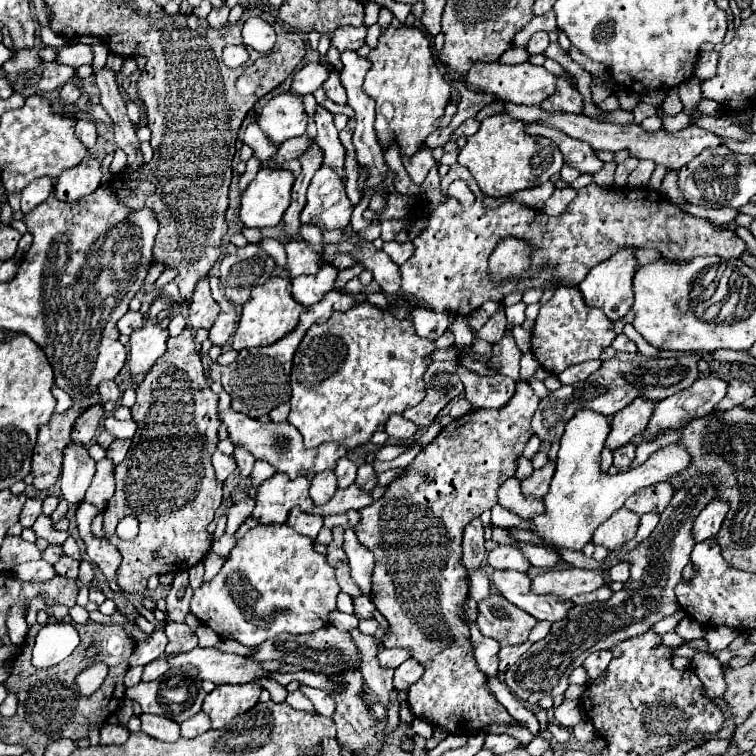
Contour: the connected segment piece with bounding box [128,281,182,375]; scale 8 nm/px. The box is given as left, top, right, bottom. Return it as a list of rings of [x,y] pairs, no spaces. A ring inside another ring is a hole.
[[[170,281],[164,287],[152,287],[142,295],[142,307],[140,313],[144,317],[144,323],[140,329],[134,329],[130,335],[130,357],[128,357],[128,367],[130,373],[146,373],[154,361],[164,355],[166,351],[166,341],[168,341],[168,323],[172,317],[182,313],[182,303],[180,303],[180,291],[174,281]]]

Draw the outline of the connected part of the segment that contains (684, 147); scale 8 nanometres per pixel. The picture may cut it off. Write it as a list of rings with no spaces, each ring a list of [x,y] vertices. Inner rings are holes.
[[[506,103],[506,109],[504,109],[506,115],[512,115],[516,119],[522,119],[524,117],[540,117],[546,125],[556,125],[556,129],[568,133],[570,137],[574,139],[580,139],[580,141],[586,141],[590,143],[590,147],[594,151],[610,151],[610,153],[616,153],[616,151],[622,151],[626,149],[630,153],[630,157],[636,157],[636,159],[650,159],[654,163],[660,163],[668,169],[680,169],[684,167],[686,163],[690,163],[696,155],[700,155],[704,149],[714,149],[714,147],[720,147],[724,145],[720,137],[716,137],[714,133],[698,127],[698,125],[690,125],[682,131],[676,131],[676,133],[668,133],[664,129],[658,129],[654,133],[650,131],[644,131],[640,125],[616,125],[616,123],[602,123],[602,121],[596,121],[592,117],[586,117],[586,115],[570,115],[570,113],[544,113],[542,107],[526,107],[526,105],[512,105],[512,103]]]

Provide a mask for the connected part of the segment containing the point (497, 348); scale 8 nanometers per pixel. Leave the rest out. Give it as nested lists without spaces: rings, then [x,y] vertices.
[[[510,329],[504,333],[504,337],[500,339],[500,343],[494,345],[494,355],[492,355],[492,363],[498,367],[498,371],[510,379],[514,379],[516,383],[520,383],[520,371],[518,371],[518,365],[520,365],[520,349],[516,347],[514,343],[514,337],[510,333]]]

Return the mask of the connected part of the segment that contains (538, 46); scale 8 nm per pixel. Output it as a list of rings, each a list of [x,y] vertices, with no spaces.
[[[540,31],[540,33],[536,33],[536,35],[530,39],[530,43],[528,43],[526,51],[528,51],[530,55],[542,55],[542,53],[546,51],[548,43],[550,43],[550,41],[548,41],[548,33]]]

